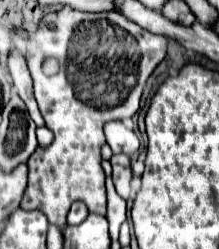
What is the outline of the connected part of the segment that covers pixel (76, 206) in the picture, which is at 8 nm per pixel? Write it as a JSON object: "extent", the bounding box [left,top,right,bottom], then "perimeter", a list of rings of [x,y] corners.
{"extent":[68,202,88,224],"perimeter":[[[74,202],[68,212],[68,224],[80,224],[88,216],[88,208],[82,202]]]}

